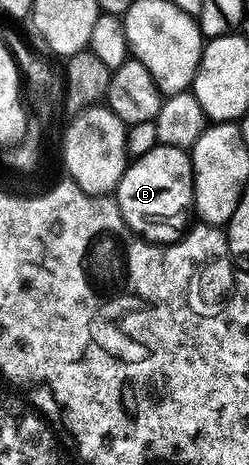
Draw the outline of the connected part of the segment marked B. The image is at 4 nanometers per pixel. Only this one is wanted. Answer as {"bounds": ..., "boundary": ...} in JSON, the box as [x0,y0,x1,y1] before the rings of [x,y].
{"bounds":[114,145,194,245],"boundary":[[[157,145],[150,153],[132,159],[118,181],[114,198],[129,229],[141,239],[161,245],[175,243],[185,234],[188,214],[194,211],[191,154],[183,147]]]}

